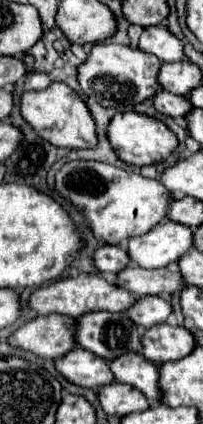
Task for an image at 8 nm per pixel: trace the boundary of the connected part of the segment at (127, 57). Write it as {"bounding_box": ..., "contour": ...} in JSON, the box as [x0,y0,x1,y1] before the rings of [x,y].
{"bounding_box":[77,44,159,108],"contour":[[[93,44],[89,58],[77,68],[77,82],[81,90],[87,96],[93,96],[101,106],[129,108],[155,96],[155,92],[159,90],[159,68],[159,58],[145,54],[139,48],[121,44]]]}

